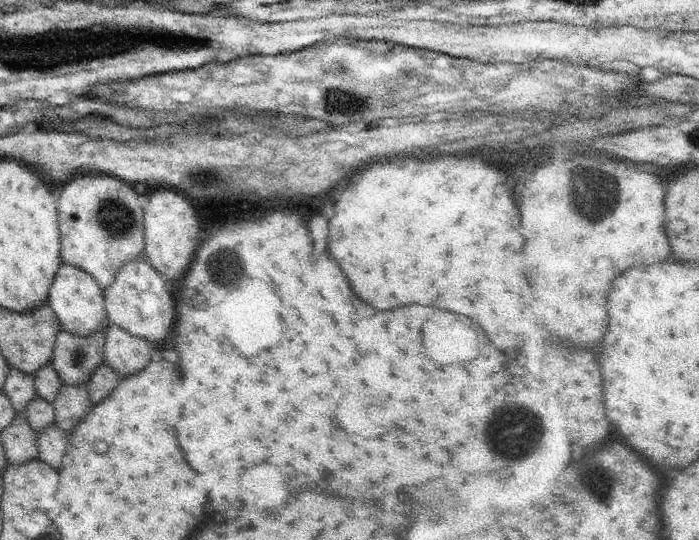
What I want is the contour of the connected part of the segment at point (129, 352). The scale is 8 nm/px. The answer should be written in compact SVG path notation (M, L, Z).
M116 324L109 325L104 345L104 362L114 368L121 378L138 374L150 364L150 360L156 360L154 342L132 336Z

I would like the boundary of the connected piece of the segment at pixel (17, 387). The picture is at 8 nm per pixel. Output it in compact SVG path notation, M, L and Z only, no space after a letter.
M9 368L8 378L4 382L3 392L12 400L12 408L18 414L24 411L26 404L30 404L37 396L33 376L22 372L18 368Z

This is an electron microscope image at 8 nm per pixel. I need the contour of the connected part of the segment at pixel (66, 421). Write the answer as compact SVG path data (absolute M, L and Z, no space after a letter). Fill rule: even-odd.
M63 384L52 406L55 424L70 434L84 420L84 416L90 412L94 404L88 394L87 384Z

